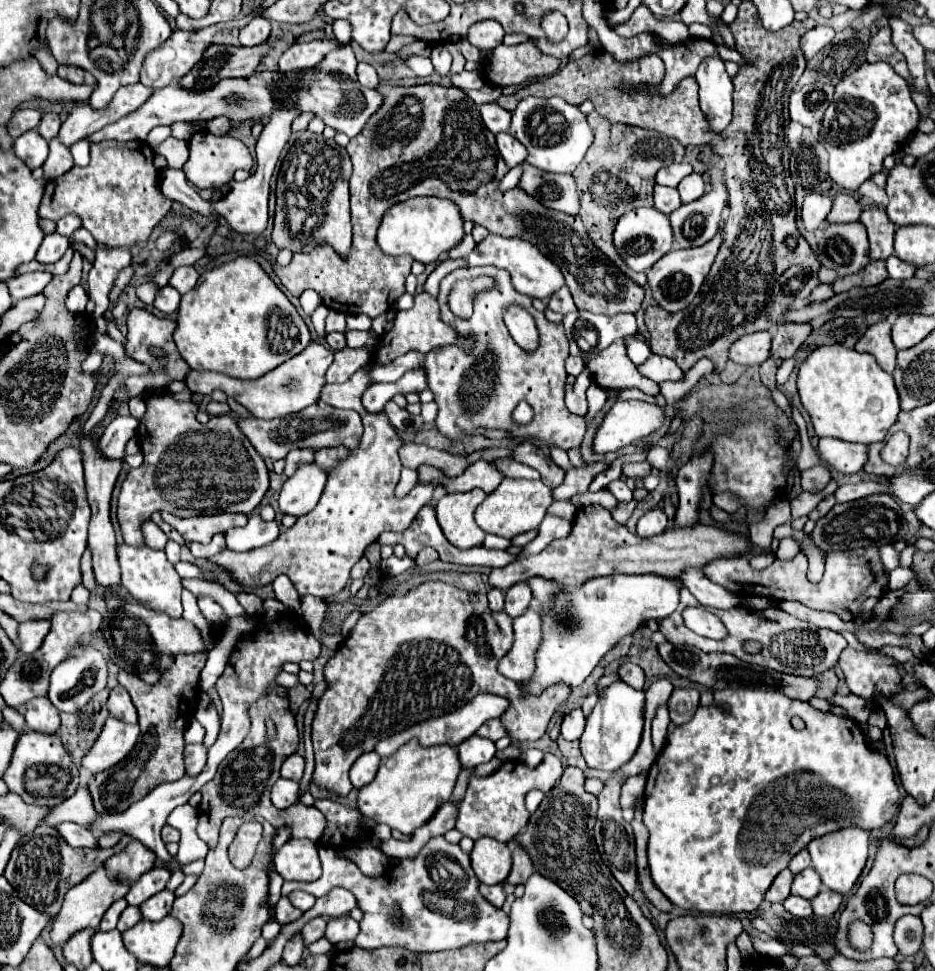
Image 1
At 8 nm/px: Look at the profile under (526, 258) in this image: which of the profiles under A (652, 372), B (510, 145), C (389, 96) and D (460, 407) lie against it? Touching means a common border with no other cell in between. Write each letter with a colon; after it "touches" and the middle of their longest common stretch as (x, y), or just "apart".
A: apart
B: apart
C: touches (538, 248)
D: touches (510, 277)

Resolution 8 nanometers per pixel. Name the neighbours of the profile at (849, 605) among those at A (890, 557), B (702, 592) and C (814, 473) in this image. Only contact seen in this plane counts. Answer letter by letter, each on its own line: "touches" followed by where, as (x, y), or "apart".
A: touches (880, 560)
B: touches (721, 584)
C: apart

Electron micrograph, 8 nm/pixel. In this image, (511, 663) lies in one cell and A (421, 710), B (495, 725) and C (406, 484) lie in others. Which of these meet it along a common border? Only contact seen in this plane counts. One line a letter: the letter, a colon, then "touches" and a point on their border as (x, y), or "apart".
A: touches (505, 654)
B: apart
C: apart

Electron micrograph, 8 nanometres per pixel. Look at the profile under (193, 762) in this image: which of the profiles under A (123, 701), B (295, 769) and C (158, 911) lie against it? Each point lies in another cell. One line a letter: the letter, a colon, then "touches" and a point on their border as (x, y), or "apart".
A: apart
B: apart
C: apart

